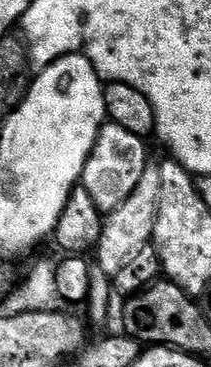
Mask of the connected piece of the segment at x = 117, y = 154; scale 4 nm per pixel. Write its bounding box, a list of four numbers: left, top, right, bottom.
[80,122,151,214]

